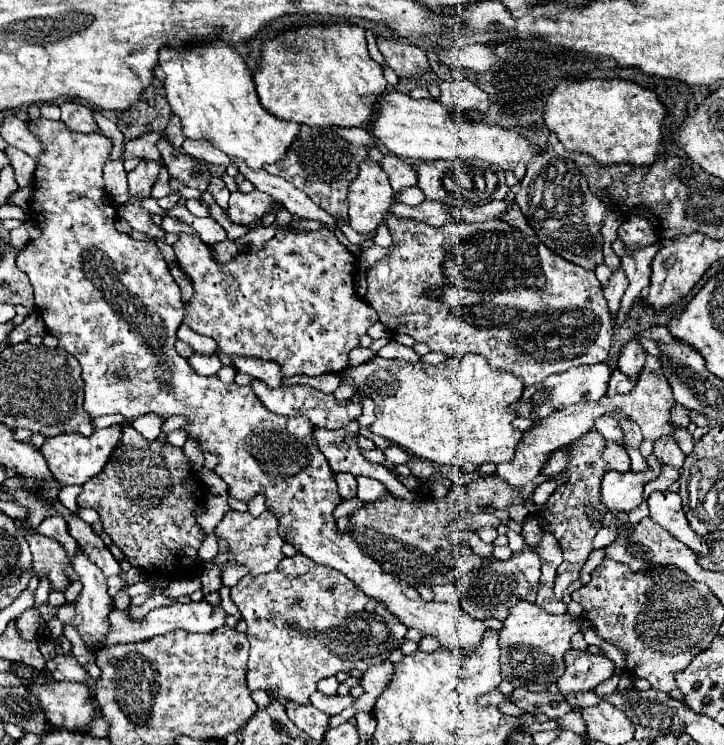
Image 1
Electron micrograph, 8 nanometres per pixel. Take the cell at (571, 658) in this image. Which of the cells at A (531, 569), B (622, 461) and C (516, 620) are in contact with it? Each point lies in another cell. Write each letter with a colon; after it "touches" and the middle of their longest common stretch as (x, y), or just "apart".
A: apart
B: apart
C: touches (564, 665)

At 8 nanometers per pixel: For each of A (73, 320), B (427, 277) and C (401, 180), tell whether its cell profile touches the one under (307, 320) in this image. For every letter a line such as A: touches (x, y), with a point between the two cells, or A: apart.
A: touches (183, 313)
B: touches (372, 308)
C: apart

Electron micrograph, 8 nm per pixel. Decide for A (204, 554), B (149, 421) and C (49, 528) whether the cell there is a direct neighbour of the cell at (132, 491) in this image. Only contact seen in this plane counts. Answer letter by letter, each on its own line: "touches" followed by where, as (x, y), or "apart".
A: touches (197, 550)
B: touches (149, 441)
C: apart

